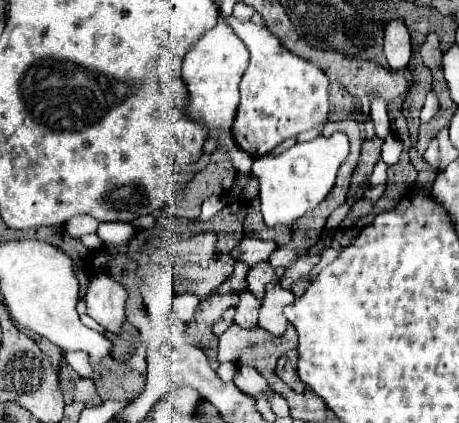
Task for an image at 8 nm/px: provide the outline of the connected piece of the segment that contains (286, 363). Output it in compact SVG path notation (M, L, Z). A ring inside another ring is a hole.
M290 351L290 353L286 353L278 359L276 375L294 391L304 391L306 389L306 385L300 381L300 377L296 373L296 351Z

